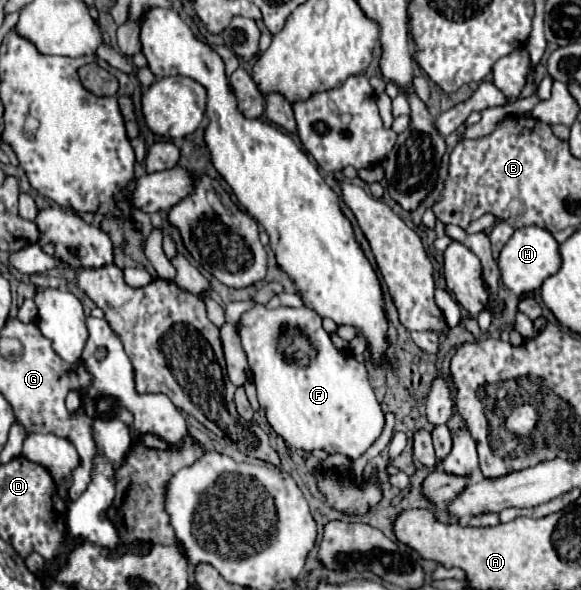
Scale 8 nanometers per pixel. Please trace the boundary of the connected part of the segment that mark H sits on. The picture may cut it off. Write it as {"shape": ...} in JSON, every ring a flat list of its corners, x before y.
{"shape":[[523,227,513,233,513,237,507,241,499,255,499,269,501,279,507,289,511,289,515,295,525,295,543,285,543,281,551,275,555,275,561,267,561,255,559,255,559,243,553,239,553,235,541,227]]}

